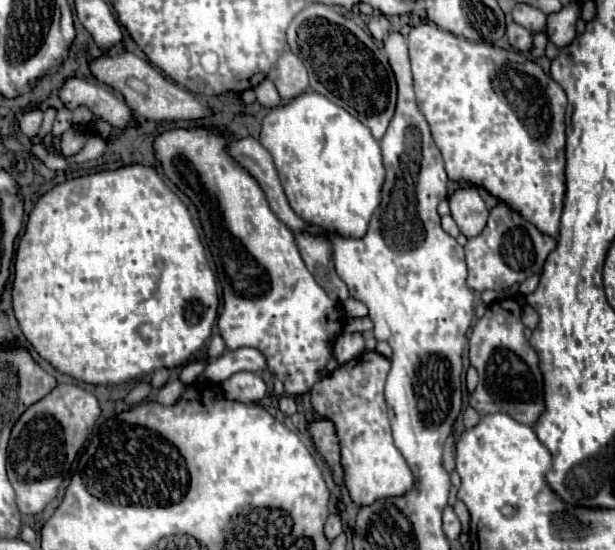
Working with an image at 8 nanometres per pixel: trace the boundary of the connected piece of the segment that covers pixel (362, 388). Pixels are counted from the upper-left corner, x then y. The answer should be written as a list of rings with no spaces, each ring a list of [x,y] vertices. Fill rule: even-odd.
[[[365,351],[349,363],[337,367],[333,373],[325,375],[311,389],[311,403],[317,415],[329,417],[341,441],[341,461],[345,469],[345,485],[351,499],[357,505],[371,505],[379,499],[407,495],[415,487],[415,477],[407,467],[407,461],[393,445],[383,385],[389,373],[389,361],[375,353]],[[353,409],[353,417],[351,417]]]

